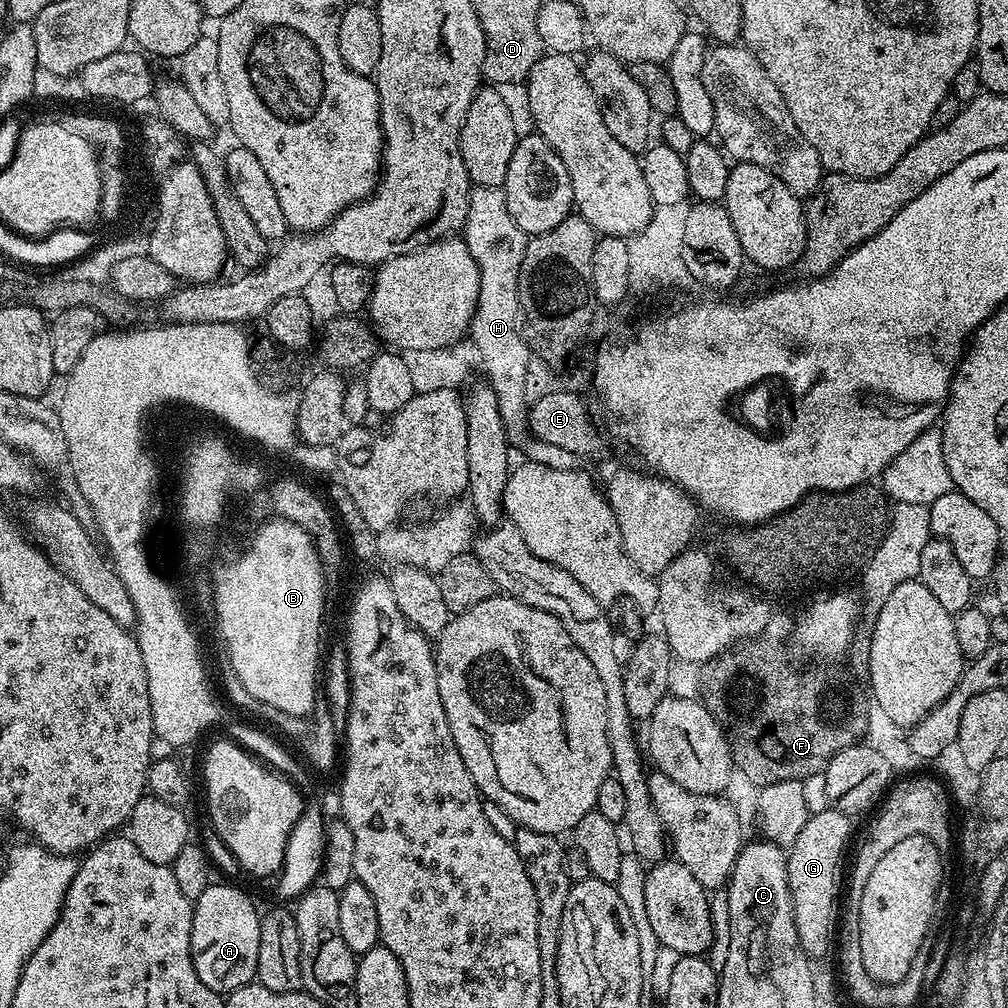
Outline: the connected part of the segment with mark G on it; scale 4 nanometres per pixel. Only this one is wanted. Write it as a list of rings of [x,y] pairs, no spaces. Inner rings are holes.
[[[827,810],[813,812],[793,842],[788,857],[788,885],[792,891],[794,922],[802,950],[810,958],[824,956],[828,947],[833,947],[832,919],[838,916],[838,896],[836,887],[841,887],[846,876],[846,856],[848,839],[852,836],[853,821],[841,812]]]

